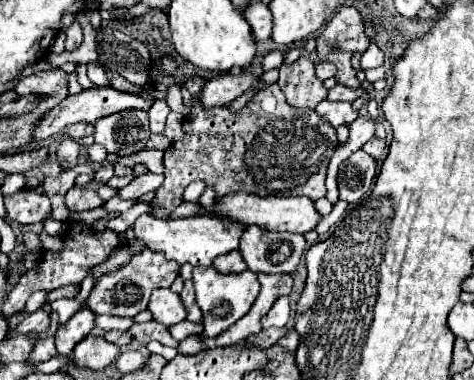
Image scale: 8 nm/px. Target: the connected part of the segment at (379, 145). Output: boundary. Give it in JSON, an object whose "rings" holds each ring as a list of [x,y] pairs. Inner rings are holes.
{"rings":[[[369,139],[365,145],[363,145],[363,151],[369,153],[373,159],[379,159],[381,153],[385,149],[385,141],[383,139]]]}

